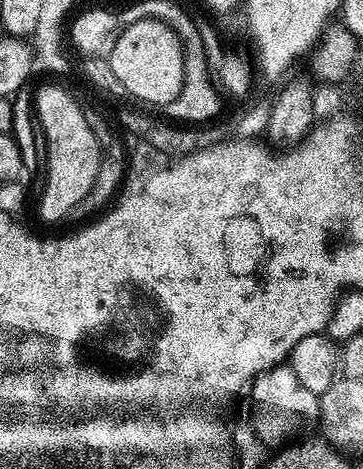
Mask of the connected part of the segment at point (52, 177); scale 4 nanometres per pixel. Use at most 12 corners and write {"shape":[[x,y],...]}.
{"shape":[[40,86],[47,135],[41,217],[65,221],[91,191],[102,149],[57,89]]}

